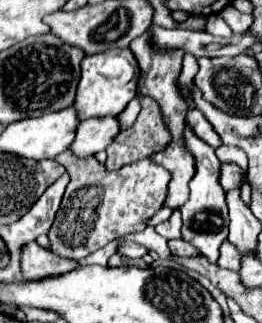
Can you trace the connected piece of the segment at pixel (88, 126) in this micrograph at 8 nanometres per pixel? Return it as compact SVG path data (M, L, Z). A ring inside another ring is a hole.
M116 117L80 121L76 129L76 139L70 145L70 151L82 159L96 155L98 151L104 151L114 141L118 131L120 131L120 125Z

